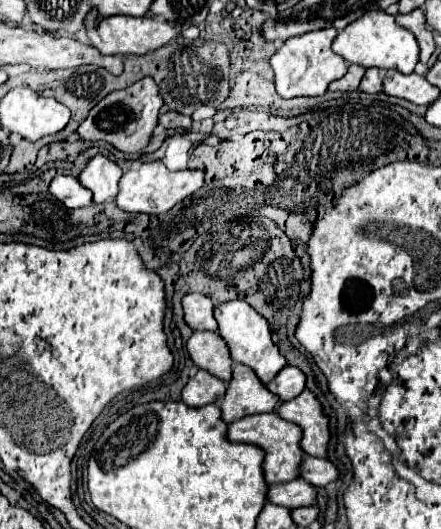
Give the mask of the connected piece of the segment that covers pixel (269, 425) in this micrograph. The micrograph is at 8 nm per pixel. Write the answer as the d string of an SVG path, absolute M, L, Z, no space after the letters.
M276 412L244 416L236 422L232 422L228 428L228 438L234 442L256 444L266 452L262 468L264 468L264 476L266 476L268 484L282 484L282 482L290 482L290 480L300 478L300 464L302 464L302 456L304 456L304 450L300 446L302 428L292 422L286 422Z

